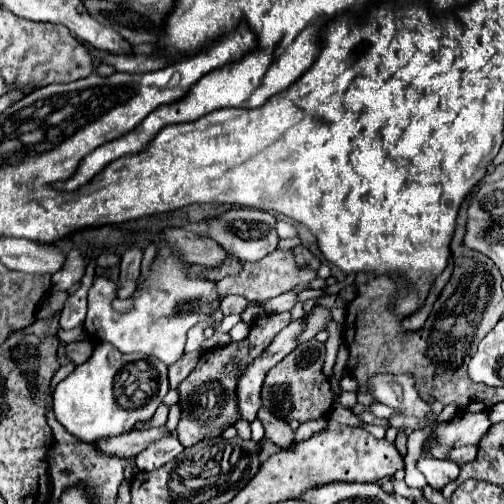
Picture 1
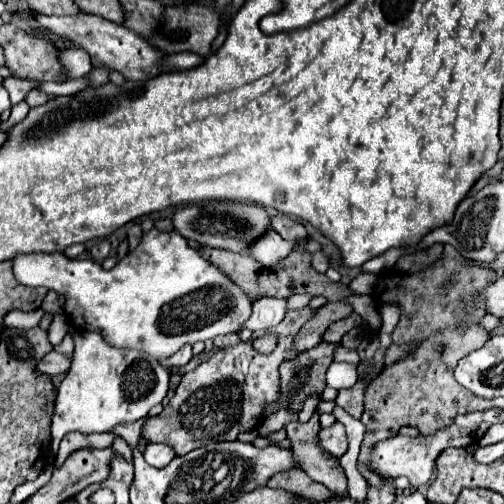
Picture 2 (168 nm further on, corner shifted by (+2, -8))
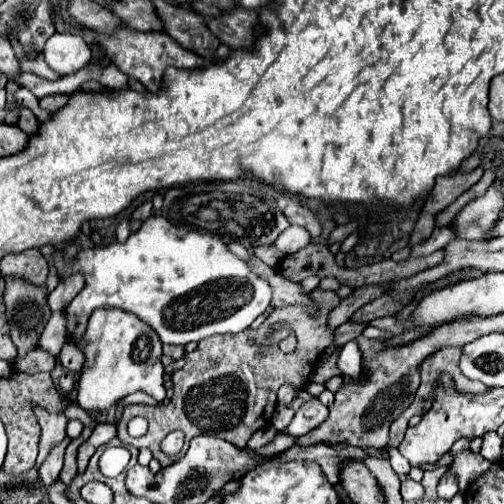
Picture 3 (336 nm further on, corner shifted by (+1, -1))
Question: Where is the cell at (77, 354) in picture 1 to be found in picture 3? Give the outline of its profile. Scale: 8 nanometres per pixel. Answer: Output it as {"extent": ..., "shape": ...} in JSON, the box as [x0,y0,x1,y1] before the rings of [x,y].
{"extent":[15,347,57,375],"shape":[[[37,347],[31,353],[27,353],[23,359],[17,359],[15,369],[23,371],[23,373],[29,373],[29,375],[37,375],[41,371],[47,371],[47,373],[53,371],[55,365],[57,365],[57,357],[53,357],[51,353],[47,353],[41,347]]]}

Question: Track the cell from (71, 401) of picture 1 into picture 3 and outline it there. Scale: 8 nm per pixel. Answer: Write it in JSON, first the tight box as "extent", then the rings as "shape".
{"extent":[77,309,165,413],"shape":[[[97,309],[87,323],[79,349],[85,355],[85,363],[77,379],[77,405],[81,409],[103,413],[135,391],[151,395],[157,403],[165,399],[161,341],[157,333],[133,313],[125,313],[121,309]]]}

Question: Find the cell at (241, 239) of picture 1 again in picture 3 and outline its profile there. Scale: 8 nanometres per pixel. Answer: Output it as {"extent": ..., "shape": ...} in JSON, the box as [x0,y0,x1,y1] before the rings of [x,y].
{"extent":[273,225,311,253],"shape":[[[291,225],[289,229],[285,229],[285,233],[281,233],[281,237],[277,237],[277,241],[273,243],[273,247],[279,251],[279,253],[295,253],[299,249],[303,249],[307,243],[311,241],[309,237],[309,231],[303,229],[303,227],[297,227],[297,225]]]}

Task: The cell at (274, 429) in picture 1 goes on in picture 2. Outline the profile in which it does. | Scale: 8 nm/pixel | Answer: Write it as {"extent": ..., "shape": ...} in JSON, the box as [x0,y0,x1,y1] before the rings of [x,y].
{"extent":[286,414,348,498],"shape":[[[318,414],[308,422],[294,420],[286,426],[288,438],[292,440],[292,454],[300,460],[300,468],[316,482],[324,484],[332,494],[344,498],[348,496],[348,478],[338,458],[324,450],[318,442]]]}

